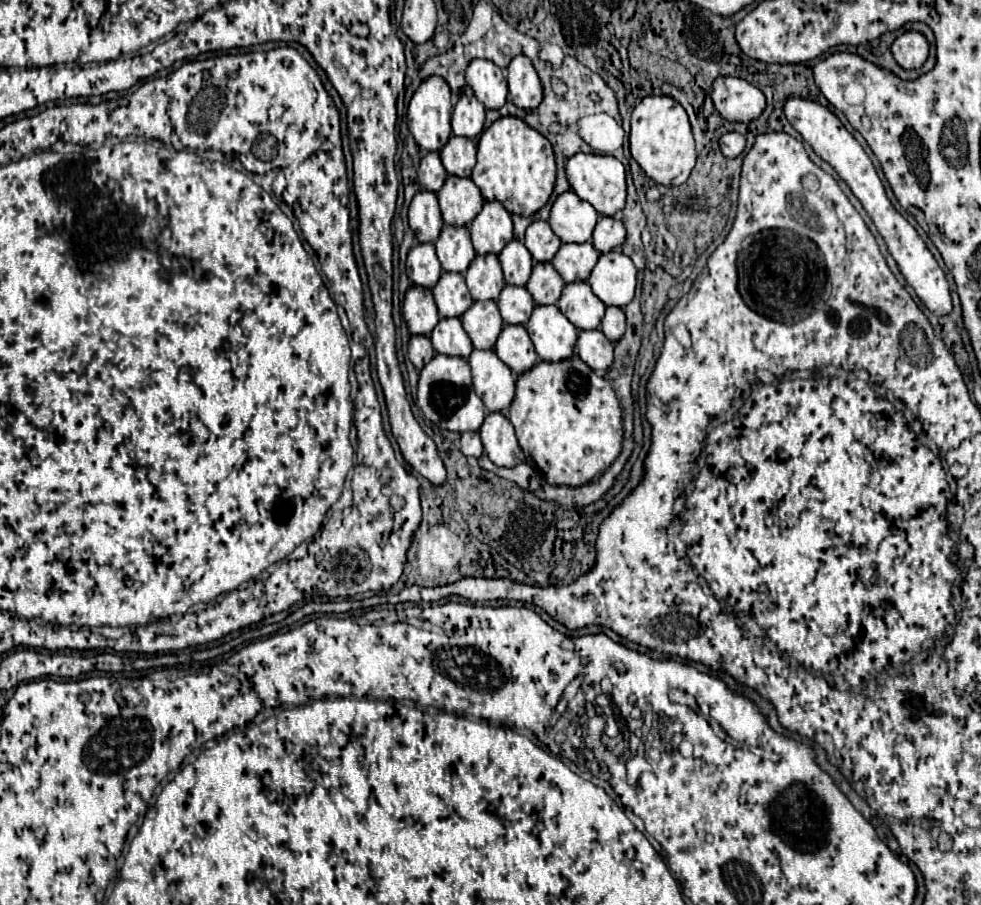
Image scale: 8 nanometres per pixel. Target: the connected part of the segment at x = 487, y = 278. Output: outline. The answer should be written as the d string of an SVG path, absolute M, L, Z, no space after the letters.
M493 253L475 255L469 269L465 271L465 279L475 301L485 301L485 299L495 301L505 285L501 263Z

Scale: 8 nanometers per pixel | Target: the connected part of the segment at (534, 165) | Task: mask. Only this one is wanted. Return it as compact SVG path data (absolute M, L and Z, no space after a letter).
M505 115L493 121L479 139L477 165L473 167L471 179L481 189L485 201L501 201L509 213L533 215L551 197L555 185L555 153L537 129L527 125L523 119Z

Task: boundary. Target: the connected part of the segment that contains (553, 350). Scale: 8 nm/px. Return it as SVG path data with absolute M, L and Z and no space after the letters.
M537 305L525 323L525 329L543 361L561 361L575 355L577 327L557 305Z

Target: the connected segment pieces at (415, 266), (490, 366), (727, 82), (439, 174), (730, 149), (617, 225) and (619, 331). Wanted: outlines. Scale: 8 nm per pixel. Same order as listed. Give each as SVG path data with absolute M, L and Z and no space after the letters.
M417 243L407 255L407 277L421 287L433 287L441 277L441 263L433 243Z
M473 349L469 355L473 389L483 399L487 411L507 411L515 393L513 371L493 349Z
M717 77L711 85L715 109L729 121L749 123L765 109L765 95L745 79Z
M427 151L421 159L421 167L417 173L419 173L421 187L437 193L447 177L447 171L439 159L439 151Z
M737 131L723 133L719 139L719 147L721 147L725 157L737 157L745 149L745 137Z
M601 215L593 231L593 247L601 253L609 253L609 249L617 249L623 241L625 241L623 223L615 217Z
M607 307L605 317L601 321L601 331L609 337L609 341L619 341L625 333L625 313L621 307Z

